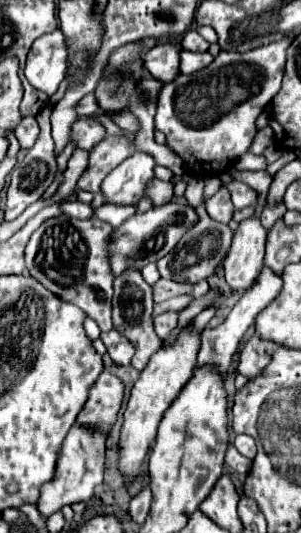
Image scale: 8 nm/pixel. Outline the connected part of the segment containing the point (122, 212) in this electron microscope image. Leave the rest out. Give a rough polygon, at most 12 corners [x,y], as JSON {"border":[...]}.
{"border":[[106,203],[94,209],[94,217],[122,225],[128,215],[136,213],[136,205],[114,207]]}

